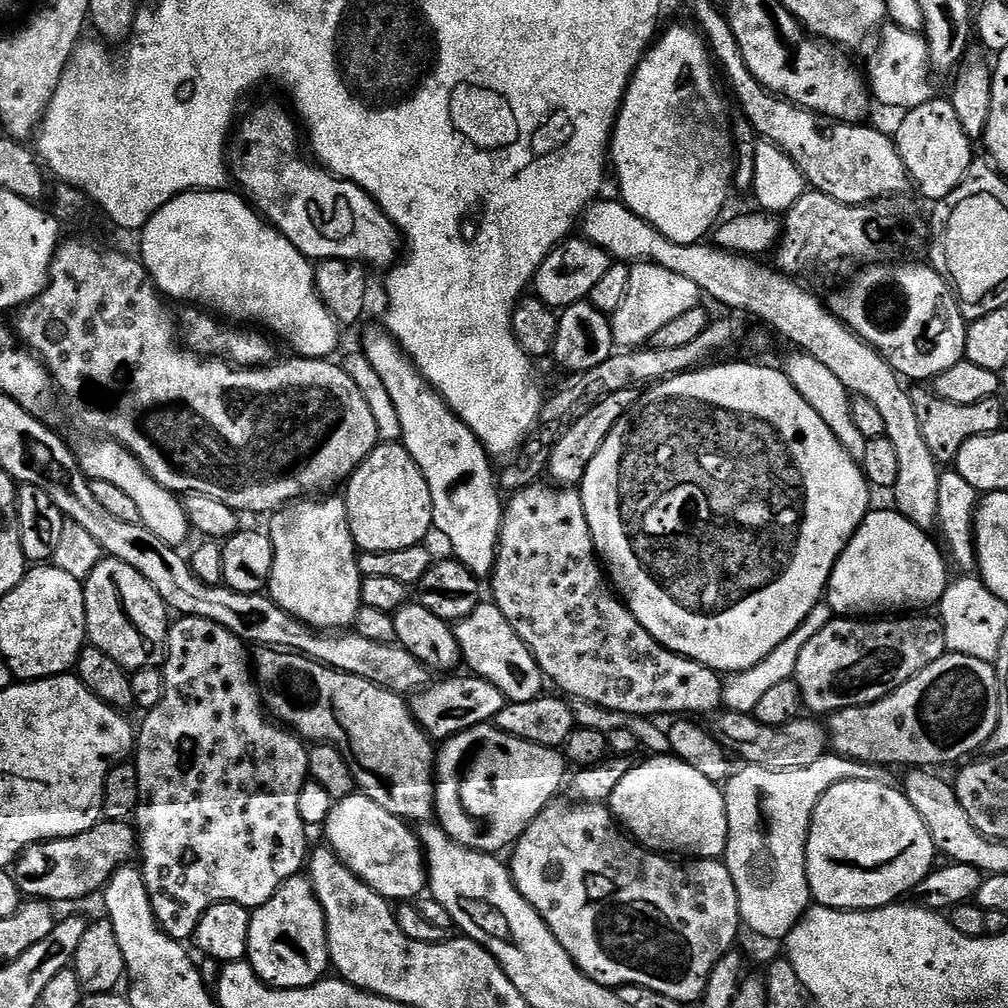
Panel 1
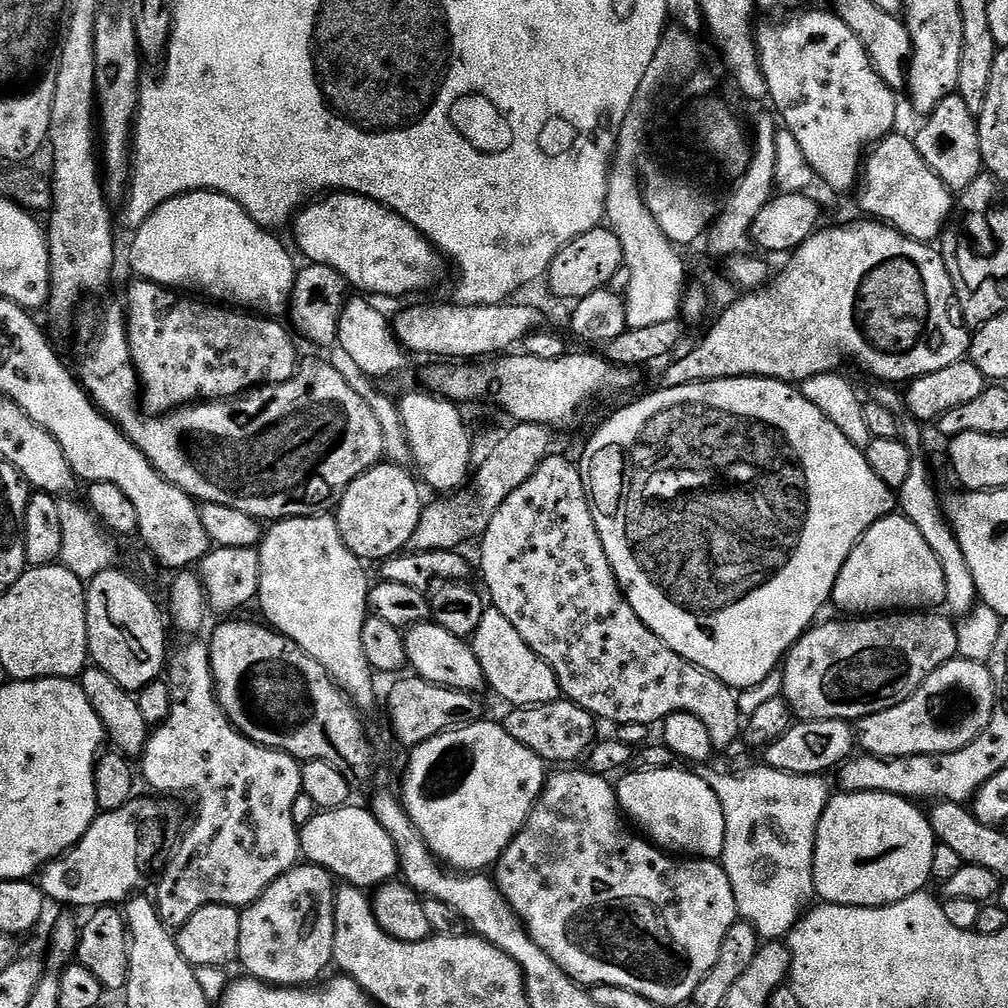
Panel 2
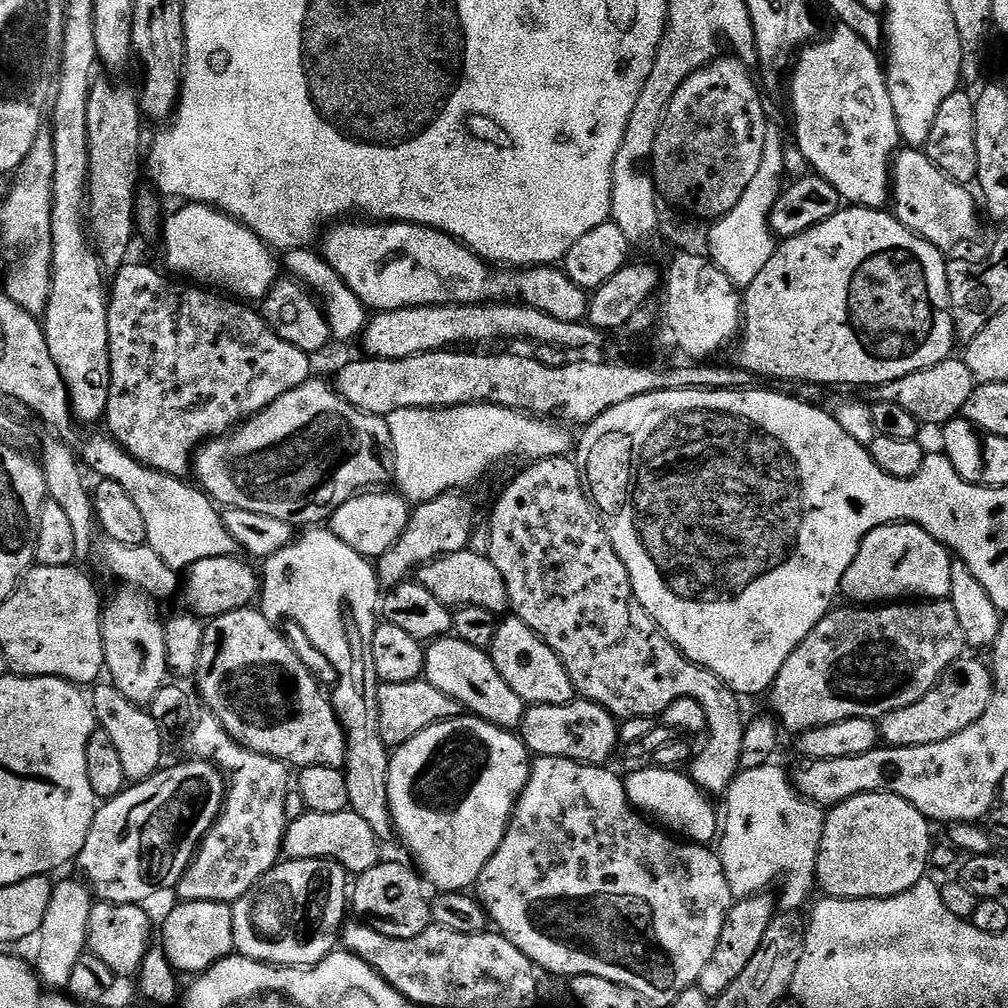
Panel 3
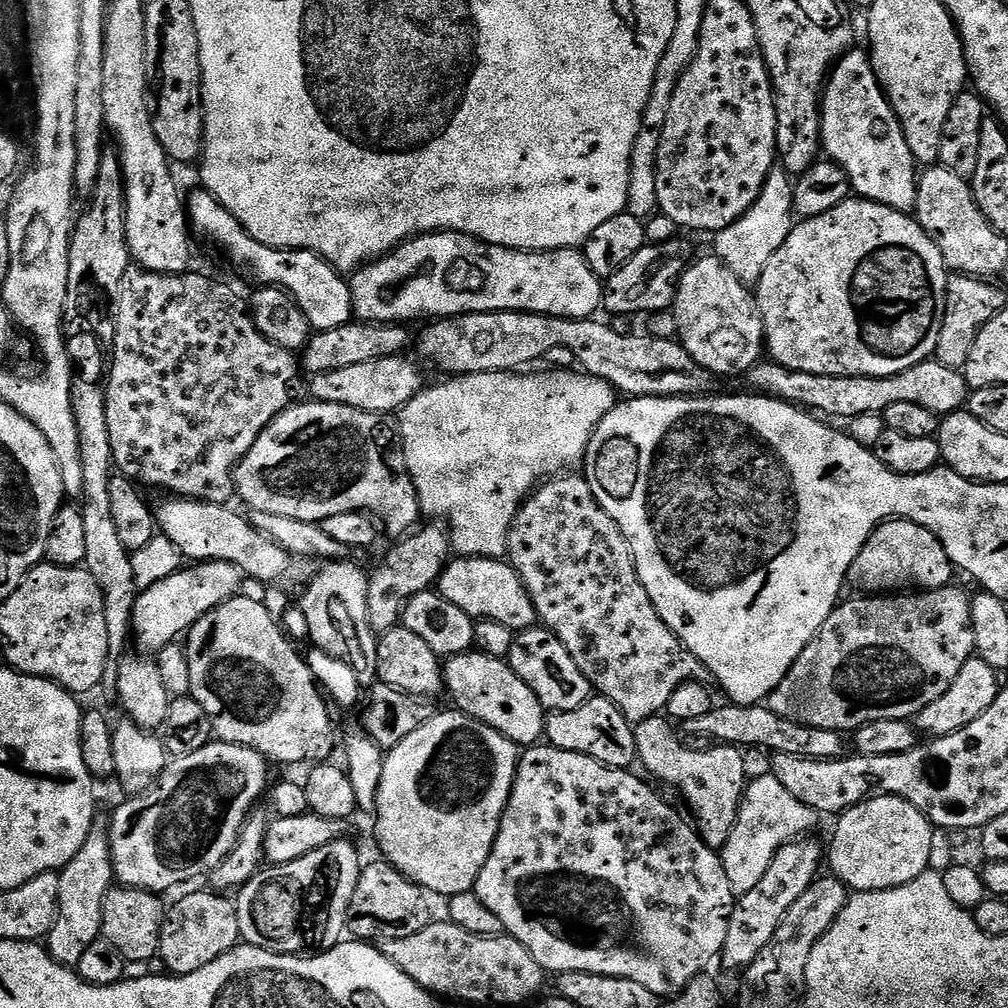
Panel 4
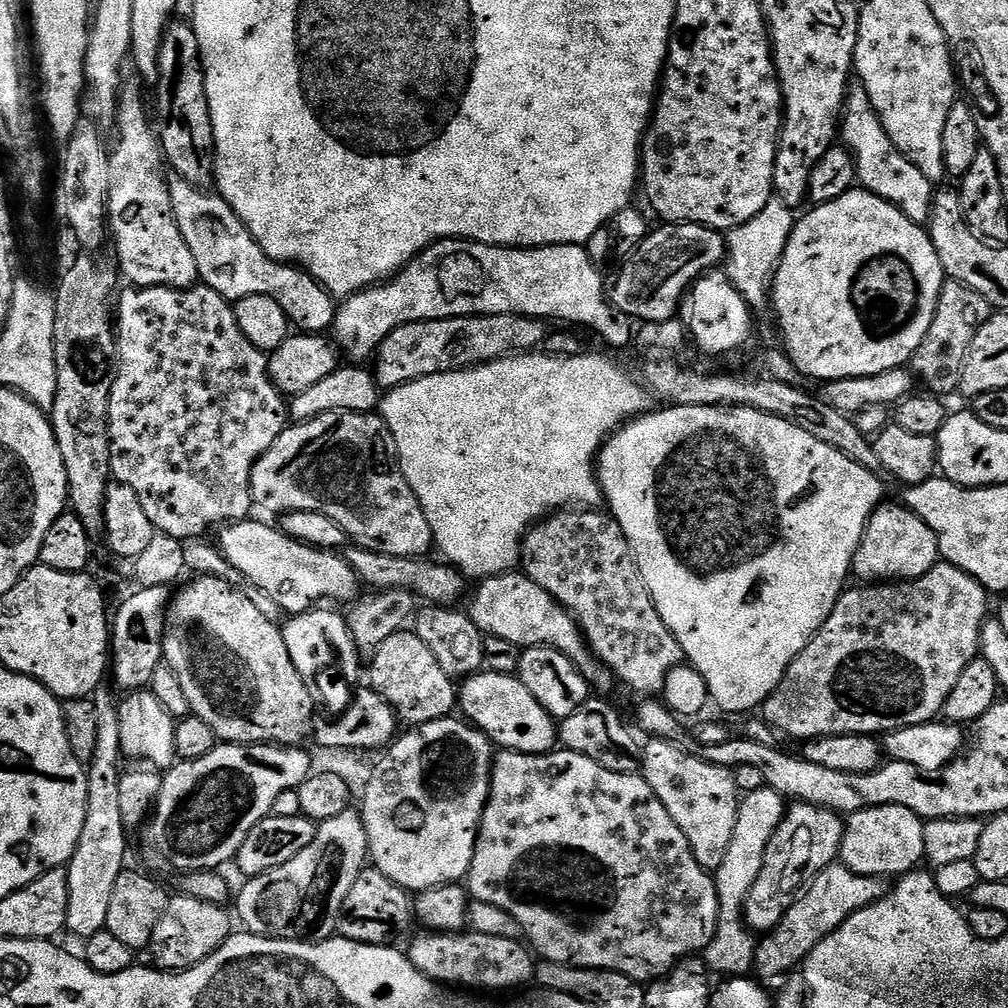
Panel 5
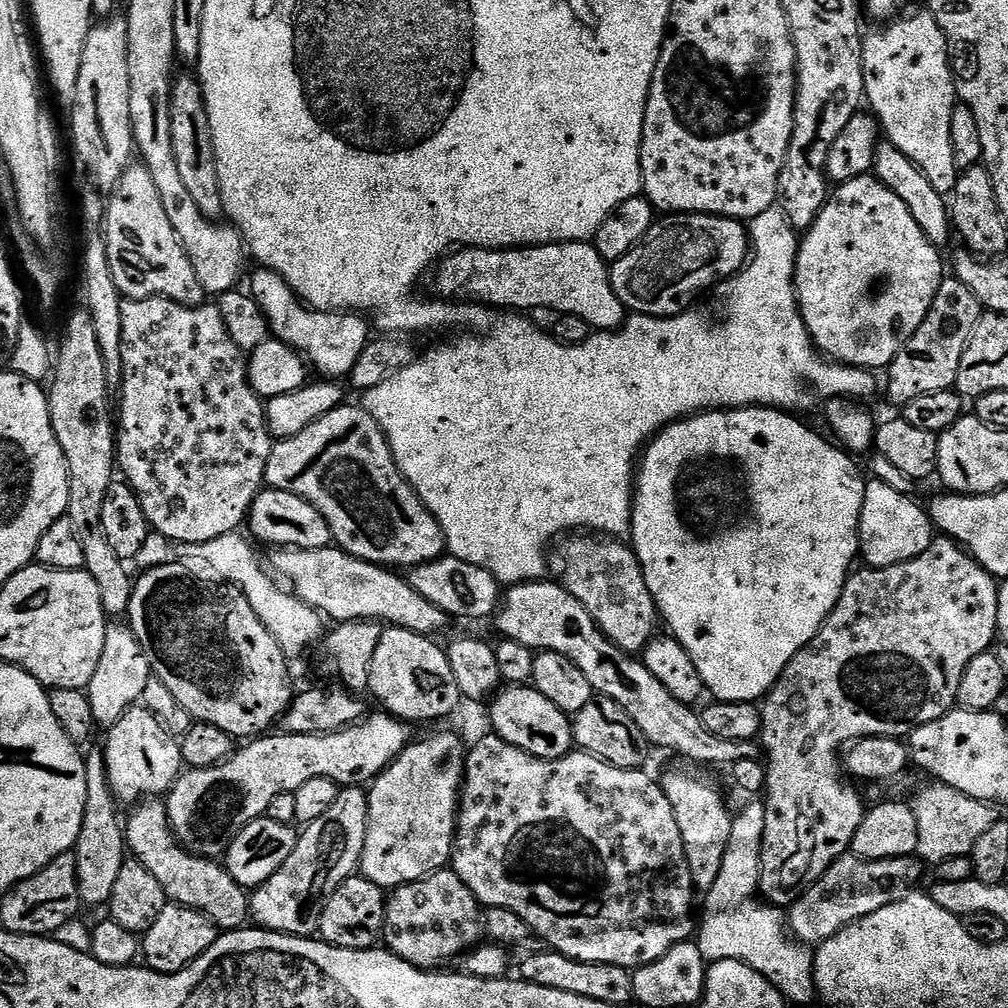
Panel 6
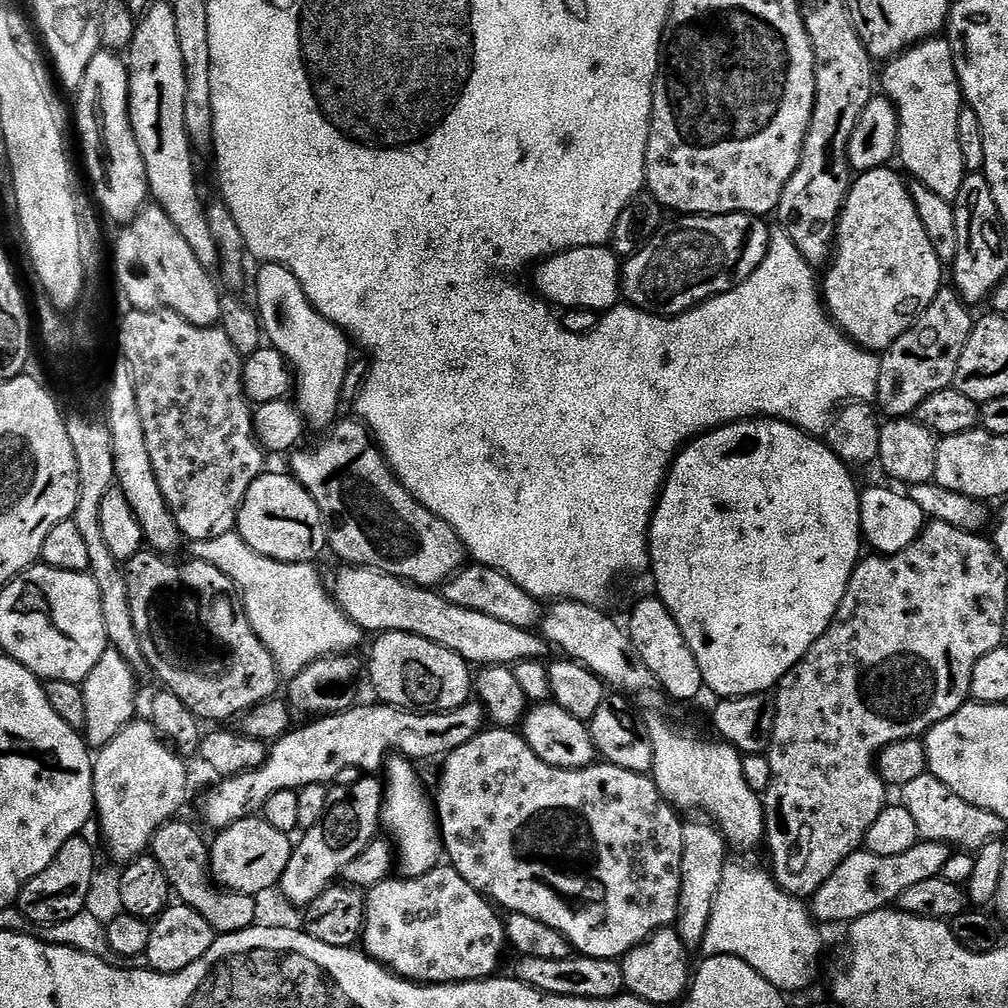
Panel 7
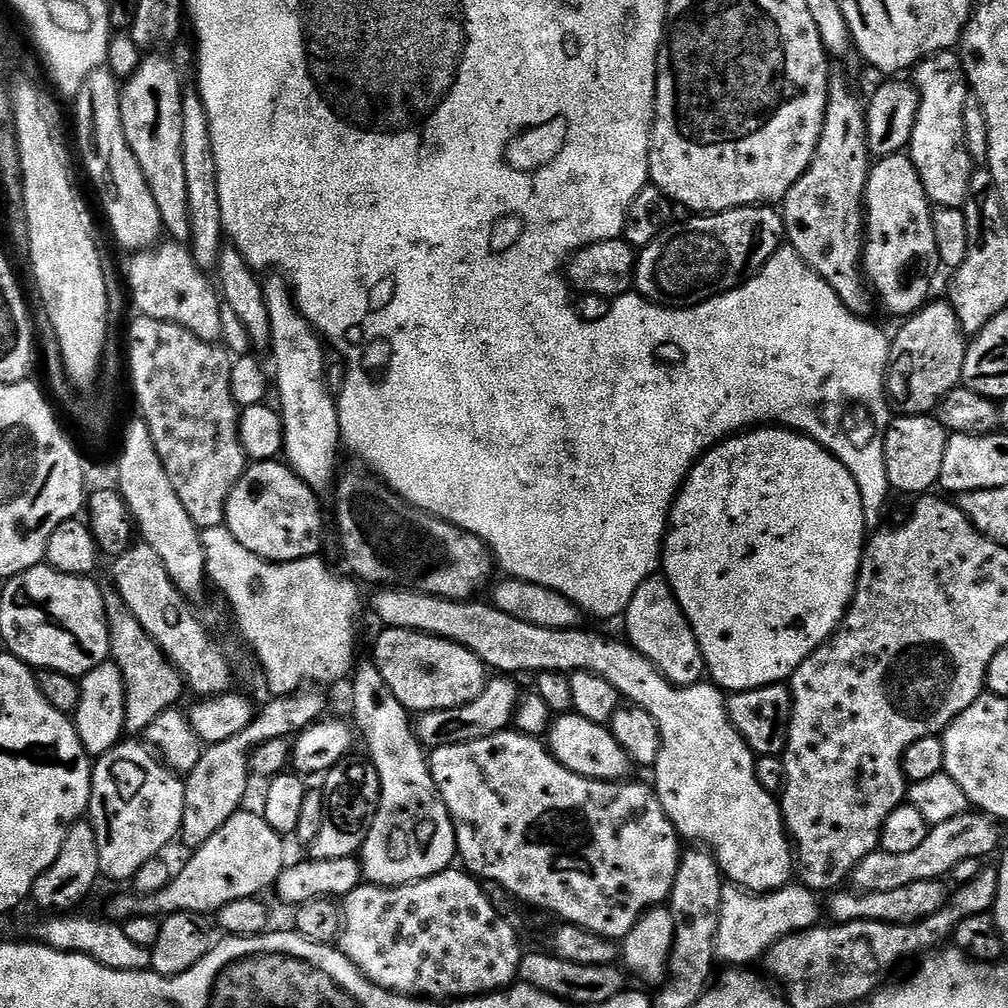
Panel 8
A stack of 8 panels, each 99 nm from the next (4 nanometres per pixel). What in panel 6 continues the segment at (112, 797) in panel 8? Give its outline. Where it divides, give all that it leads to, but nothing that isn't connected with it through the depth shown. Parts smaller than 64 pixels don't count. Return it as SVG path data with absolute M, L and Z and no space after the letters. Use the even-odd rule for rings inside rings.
M131 708L112 728L107 729L108 780L117 800L143 802L149 798L160 798L172 791L185 767L177 737L163 728L149 708Z

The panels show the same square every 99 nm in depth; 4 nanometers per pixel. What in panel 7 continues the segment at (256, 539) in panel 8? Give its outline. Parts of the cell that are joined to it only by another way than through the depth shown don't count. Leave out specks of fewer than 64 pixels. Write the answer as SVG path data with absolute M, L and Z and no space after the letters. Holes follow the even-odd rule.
M265 471L254 482L250 482L250 490L246 490L246 498L242 498L242 506L236 515L235 531L245 540L245 544L258 554L280 563L307 564L319 561L318 558L328 548L328 530L324 527L324 519L310 494L292 477L280 472Z

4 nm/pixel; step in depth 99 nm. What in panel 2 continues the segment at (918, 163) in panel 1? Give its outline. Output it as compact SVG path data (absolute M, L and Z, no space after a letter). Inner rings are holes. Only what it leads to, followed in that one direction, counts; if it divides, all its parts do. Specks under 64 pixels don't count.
M953 94L942 98L942 102L938 102L938 106L921 123L924 125L914 132L918 154L922 154L926 166L934 170L938 178L942 178L944 185L953 194L964 192L970 182L982 175L984 163L982 150L978 146L977 119L977 113L972 112L966 102L962 102L959 94Z

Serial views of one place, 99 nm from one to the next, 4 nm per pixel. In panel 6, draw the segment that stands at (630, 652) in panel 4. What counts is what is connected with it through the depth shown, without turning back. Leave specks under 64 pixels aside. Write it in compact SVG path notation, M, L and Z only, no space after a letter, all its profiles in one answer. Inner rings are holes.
M572 534L564 542L565 544L560 548L560 560L564 563L562 583L565 590L574 594L574 598L578 598L578 602L582 602L586 610L590 610L594 622L622 651L633 654L643 653L657 635L658 613L635 551L623 539L601 538L596 534Z

